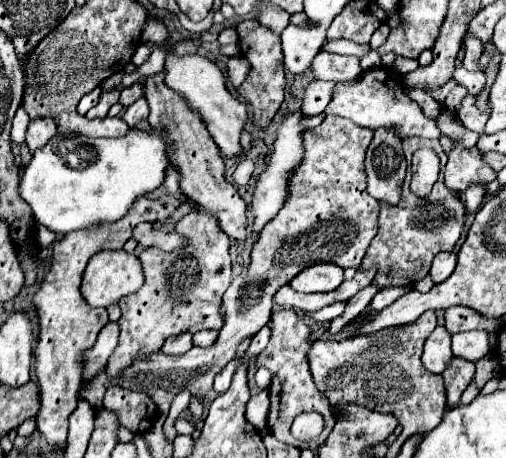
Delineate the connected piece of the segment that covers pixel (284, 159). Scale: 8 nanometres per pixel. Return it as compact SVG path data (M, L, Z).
M295 110L291 114L283 116L283 122L277 130L277 140L273 144L273 152L271 152L271 160L267 164L267 168L261 172L257 186L253 190L253 200L251 200L251 214L253 214L253 242L257 242L257 236L261 234L261 228L273 220L273 216L277 216L277 212L283 208L285 200L289 198L289 176L295 172L297 166L301 166L303 160L303 132L305 128L301 126L301 118L305 114L301 110Z

